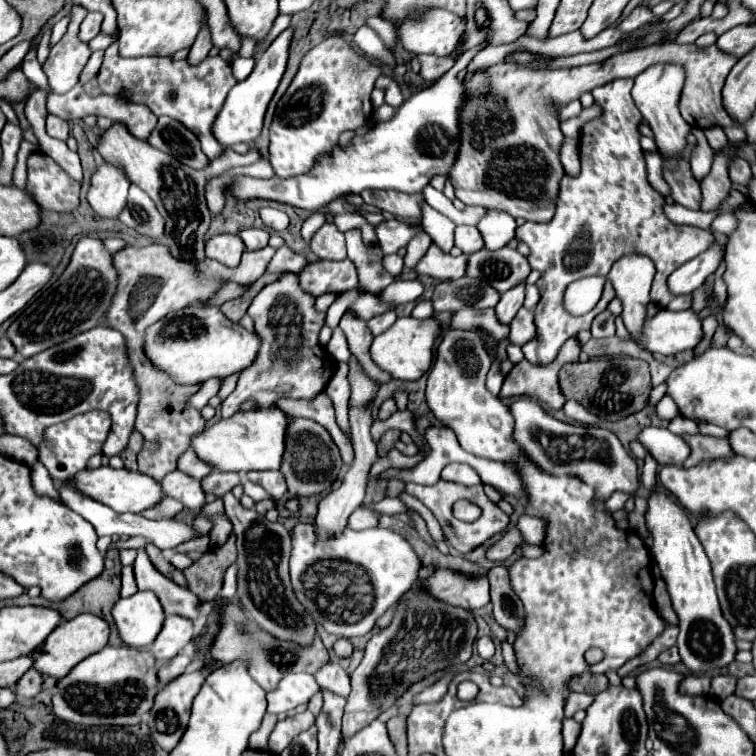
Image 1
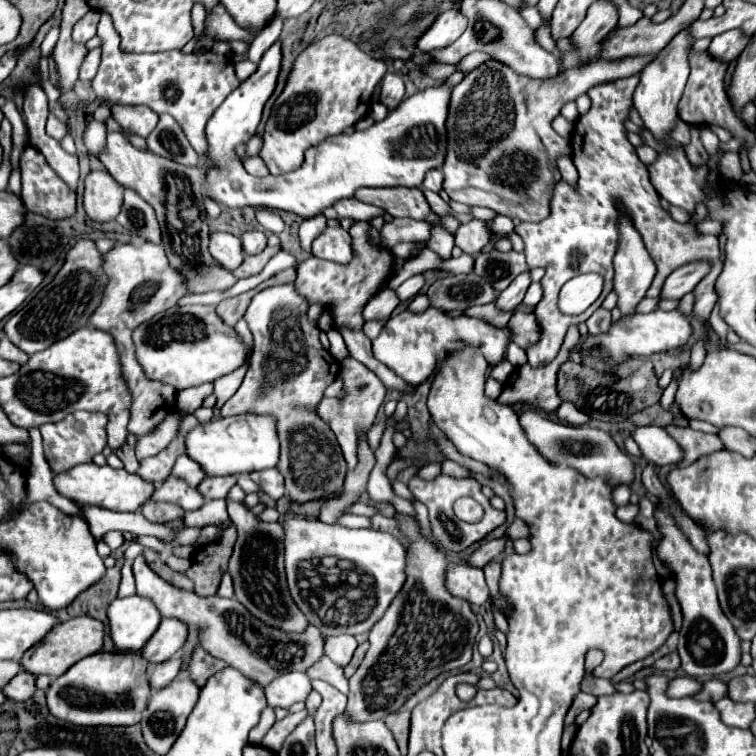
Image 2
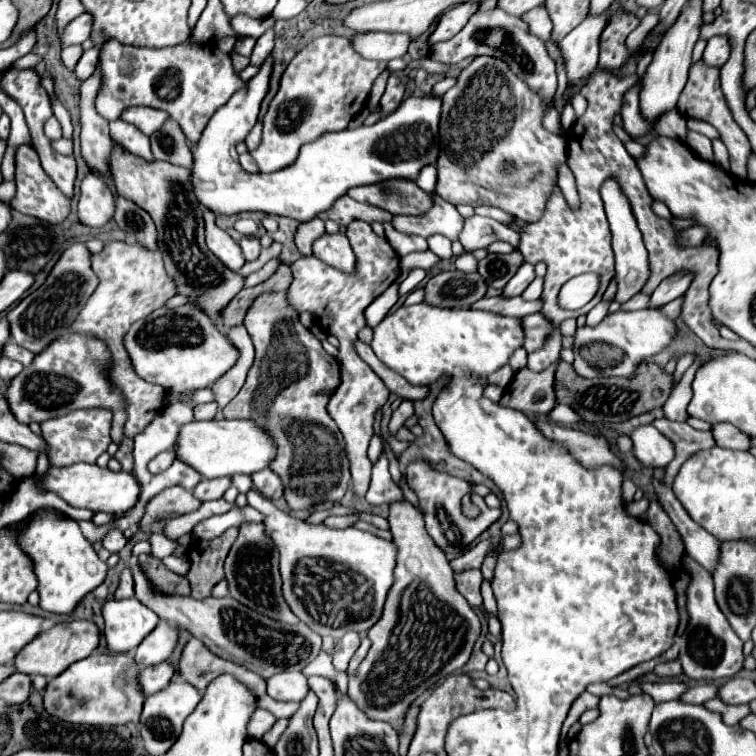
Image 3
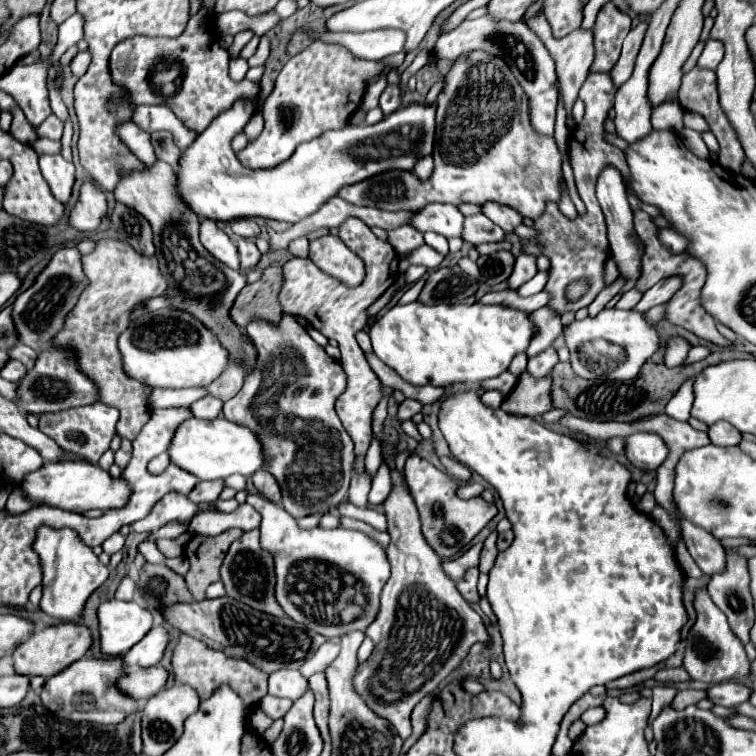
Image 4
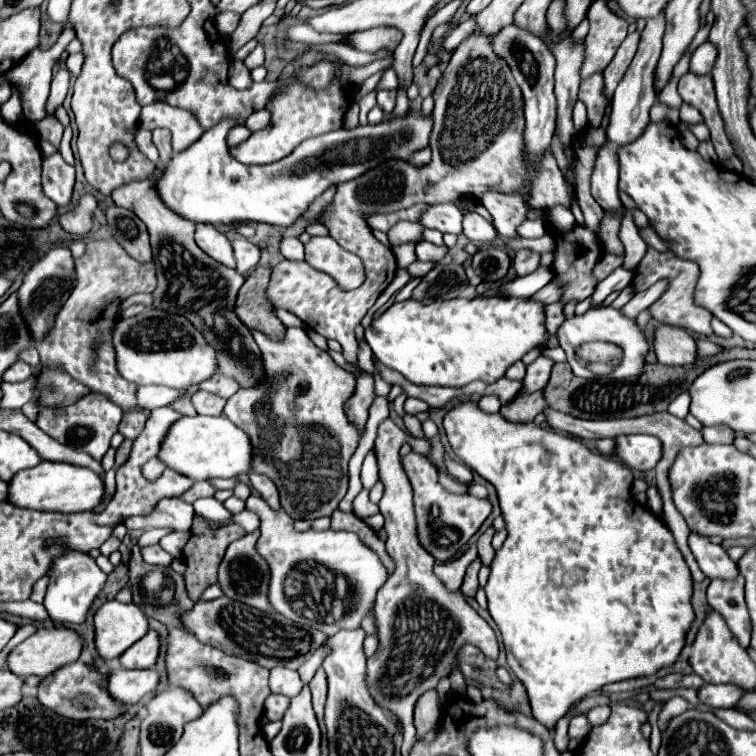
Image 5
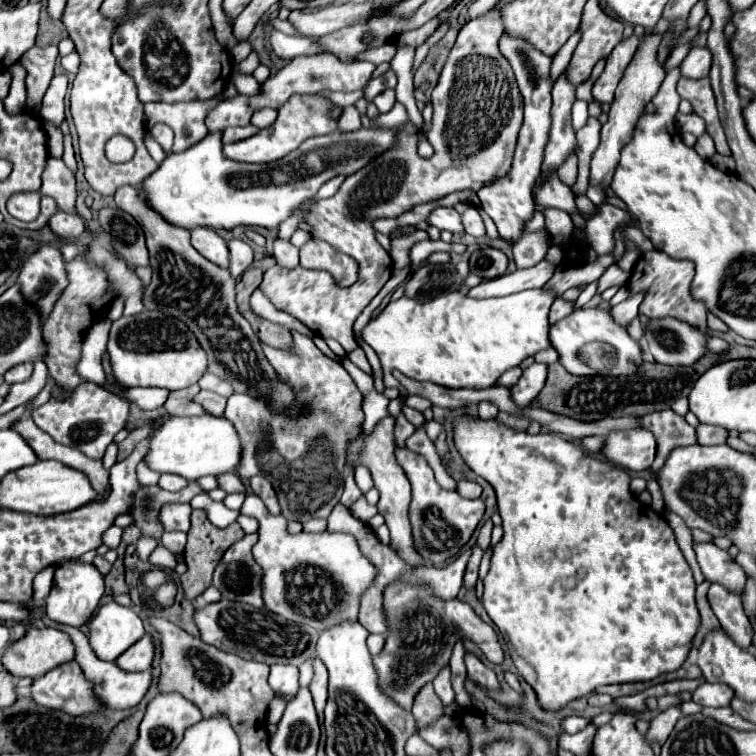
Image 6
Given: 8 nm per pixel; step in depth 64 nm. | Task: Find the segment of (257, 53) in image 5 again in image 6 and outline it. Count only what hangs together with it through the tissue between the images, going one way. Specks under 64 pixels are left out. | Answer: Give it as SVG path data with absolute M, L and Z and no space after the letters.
M252 52L246 60L242 60L242 62L238 64L238 72L240 72L240 74L252 74L258 64L260 64L260 62L258 62L258 56L256 56L256 52Z

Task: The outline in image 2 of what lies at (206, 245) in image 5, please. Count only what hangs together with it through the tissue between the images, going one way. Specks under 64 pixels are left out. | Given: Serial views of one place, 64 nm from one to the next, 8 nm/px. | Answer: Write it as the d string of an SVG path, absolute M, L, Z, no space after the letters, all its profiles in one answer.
M210 232L210 254L228 270L236 270L244 262L240 238L224 232Z

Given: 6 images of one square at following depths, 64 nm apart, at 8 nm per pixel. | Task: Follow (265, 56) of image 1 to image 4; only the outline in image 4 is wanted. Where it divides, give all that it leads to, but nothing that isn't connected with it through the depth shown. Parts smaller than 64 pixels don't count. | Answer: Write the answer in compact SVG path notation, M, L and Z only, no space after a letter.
M238 100L232 110L222 112L216 116L216 120L202 132L198 138L192 142L190 148L186 148L180 154L180 162L176 168L176 184L174 190L180 196L180 200L202 220L210 218L214 222L228 222L236 218L266 218L266 220L278 220L278 222L288 222L296 224L302 218L314 214L328 198L336 196L336 192L346 186L346 184L356 184L368 176L374 176L384 170L394 170L394 168L404 168L412 170L414 162L426 154L432 154L434 146L434 106L424 106L424 104L408 104L388 118L380 120L374 126L360 124L360 126L344 126L340 130L330 130L324 132L322 136L304 142L298 146L298 152L290 156L284 164L278 164L270 170L250 170L242 166L236 160L236 154L230 146L230 140L236 132L240 132L250 116L254 114L254 106L250 102Z

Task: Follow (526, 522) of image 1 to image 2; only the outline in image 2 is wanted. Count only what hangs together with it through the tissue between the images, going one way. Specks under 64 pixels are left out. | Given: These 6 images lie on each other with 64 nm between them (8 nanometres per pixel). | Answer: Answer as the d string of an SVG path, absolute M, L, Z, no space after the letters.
M516 518L508 527L507 534L511 540L528 538L528 524L526 524L526 522L524 522L523 520Z

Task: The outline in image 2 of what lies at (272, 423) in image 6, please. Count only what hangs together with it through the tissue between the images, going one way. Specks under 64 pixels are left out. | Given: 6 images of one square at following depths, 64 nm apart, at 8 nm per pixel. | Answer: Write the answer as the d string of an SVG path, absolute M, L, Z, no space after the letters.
M294 284L272 286L258 292L258 296L254 296L244 316L254 336L252 360L242 386L220 410L222 416L258 414L258 416L272 416L276 420L276 428L280 436L280 462L276 468L284 476L286 494L294 504L304 504L320 498L328 500L338 496L344 488L344 480L348 472L346 460L340 452L340 444L336 442L336 434L328 424L324 424L324 420L316 412L324 390L336 380L336 374L340 372L340 362L328 350L322 348L318 340L320 330L316 328L316 324L308 322L306 310L308 310L308 304L304 304L302 296L296 296Z

